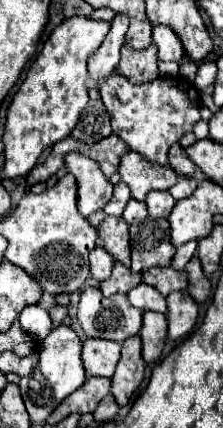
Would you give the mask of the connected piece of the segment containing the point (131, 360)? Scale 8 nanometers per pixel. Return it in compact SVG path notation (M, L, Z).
M136 334L122 342L122 356L112 378L112 396L116 398L118 406L128 404L132 392L142 384L142 380L144 380L144 360L142 360L140 336Z

